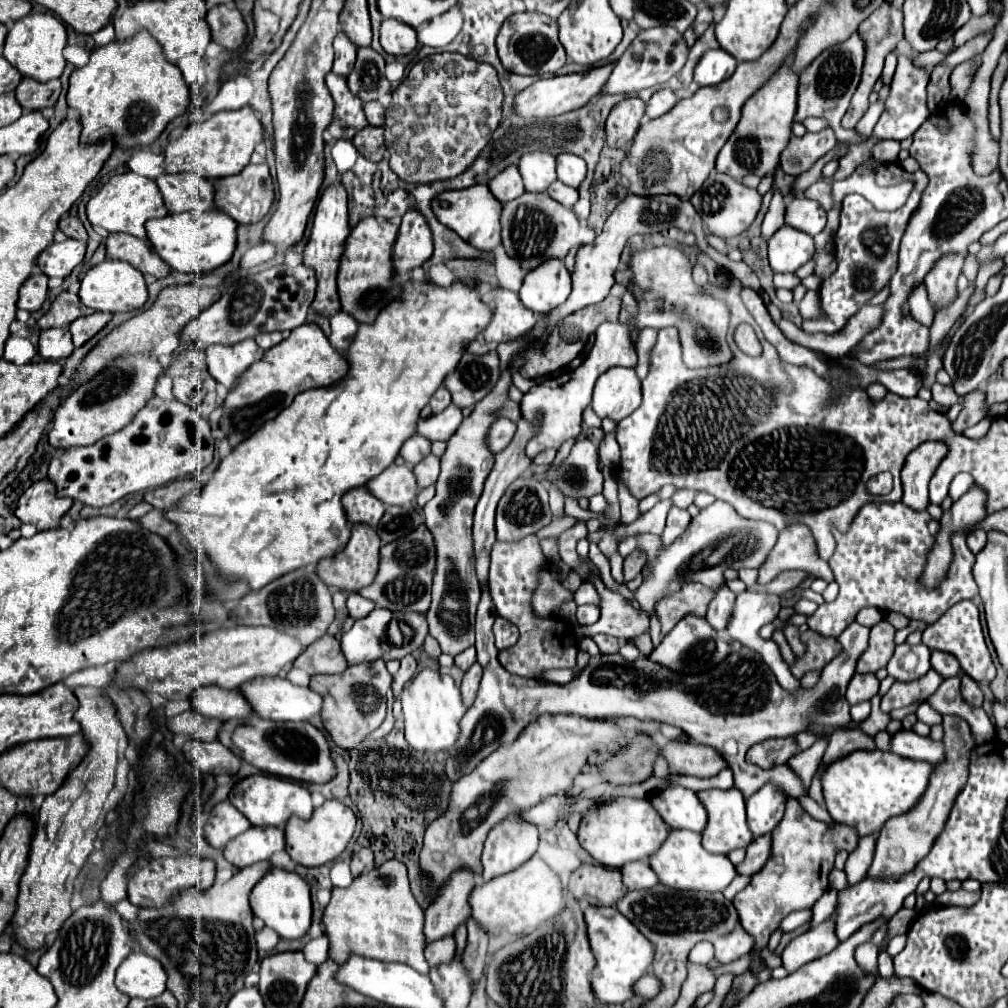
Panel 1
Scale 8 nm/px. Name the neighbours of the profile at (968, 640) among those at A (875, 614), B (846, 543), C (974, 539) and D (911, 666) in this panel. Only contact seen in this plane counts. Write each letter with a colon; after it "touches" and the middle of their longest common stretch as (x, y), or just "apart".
A: apart
B: touches (951, 607)
C: apart
D: touches (926, 646)

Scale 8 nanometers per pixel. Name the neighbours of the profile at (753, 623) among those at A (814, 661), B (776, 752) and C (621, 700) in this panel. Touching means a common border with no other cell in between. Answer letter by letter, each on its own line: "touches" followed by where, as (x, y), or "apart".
A: touches (792, 673)
B: apart
C: touches (770, 669)

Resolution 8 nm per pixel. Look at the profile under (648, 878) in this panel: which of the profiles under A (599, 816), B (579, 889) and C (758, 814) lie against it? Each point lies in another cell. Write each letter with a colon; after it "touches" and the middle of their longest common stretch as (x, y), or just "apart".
A: touches (631, 861)
B: touches (622, 880)
C: apart

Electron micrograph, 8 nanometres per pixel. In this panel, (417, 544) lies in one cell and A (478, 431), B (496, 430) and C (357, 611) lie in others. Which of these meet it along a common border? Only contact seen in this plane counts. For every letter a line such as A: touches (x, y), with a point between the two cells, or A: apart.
A: touches (435, 564)
B: apart
C: touches (368, 599)

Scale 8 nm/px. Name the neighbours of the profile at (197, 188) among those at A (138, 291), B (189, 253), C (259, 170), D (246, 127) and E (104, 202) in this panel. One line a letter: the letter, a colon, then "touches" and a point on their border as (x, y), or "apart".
A: apart
B: touches (177, 212)
C: touches (214, 196)
D: touches (180, 172)
E: touches (161, 194)

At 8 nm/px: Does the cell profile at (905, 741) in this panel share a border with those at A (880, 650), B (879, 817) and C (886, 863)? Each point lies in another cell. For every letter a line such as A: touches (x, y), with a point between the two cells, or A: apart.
A: apart
B: touches (912, 759)
C: touches (943, 753)

